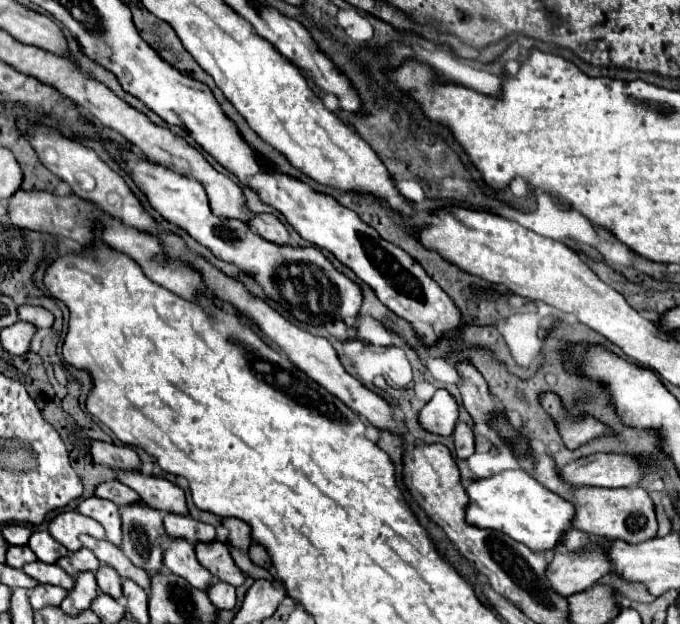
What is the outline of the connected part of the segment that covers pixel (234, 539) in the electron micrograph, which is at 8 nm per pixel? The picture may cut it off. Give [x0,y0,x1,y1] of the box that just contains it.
[221,518,251,548]

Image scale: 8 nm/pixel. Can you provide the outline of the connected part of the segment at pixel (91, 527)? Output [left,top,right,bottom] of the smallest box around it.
[49,510,103,552]

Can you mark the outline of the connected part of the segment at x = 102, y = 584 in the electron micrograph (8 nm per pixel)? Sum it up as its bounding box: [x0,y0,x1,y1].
[95,564,121,598]

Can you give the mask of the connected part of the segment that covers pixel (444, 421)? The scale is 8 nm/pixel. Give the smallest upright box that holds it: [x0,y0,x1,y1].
[419,390,457,436]

